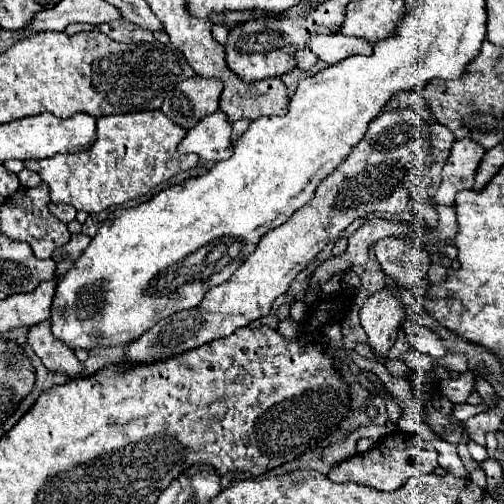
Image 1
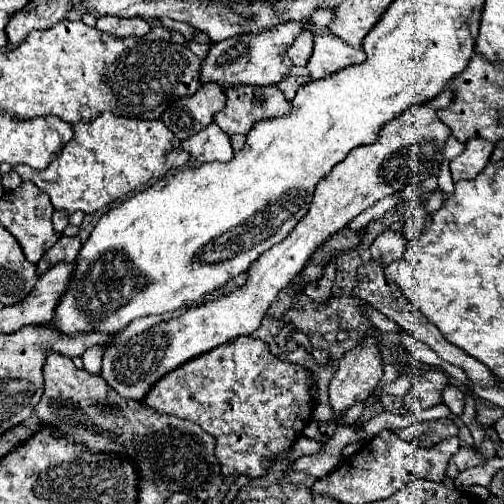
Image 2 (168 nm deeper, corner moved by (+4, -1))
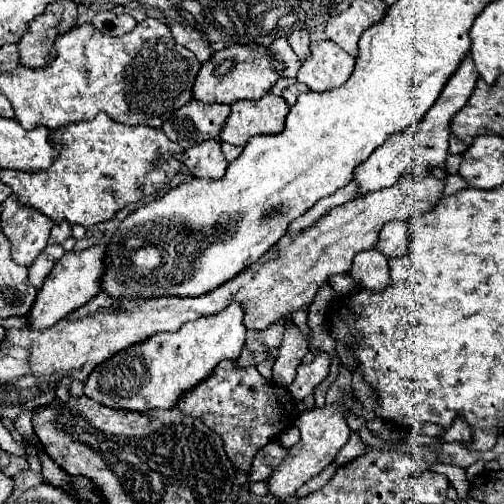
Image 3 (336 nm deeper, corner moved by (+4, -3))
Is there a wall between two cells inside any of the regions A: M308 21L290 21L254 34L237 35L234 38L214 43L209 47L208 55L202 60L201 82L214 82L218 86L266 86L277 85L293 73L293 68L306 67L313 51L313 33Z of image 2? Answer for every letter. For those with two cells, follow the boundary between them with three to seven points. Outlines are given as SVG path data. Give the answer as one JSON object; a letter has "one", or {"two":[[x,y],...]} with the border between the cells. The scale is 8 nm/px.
{"A":{"two":[[310,32],[301,33],[287,48],[287,56],[294,66]]}}

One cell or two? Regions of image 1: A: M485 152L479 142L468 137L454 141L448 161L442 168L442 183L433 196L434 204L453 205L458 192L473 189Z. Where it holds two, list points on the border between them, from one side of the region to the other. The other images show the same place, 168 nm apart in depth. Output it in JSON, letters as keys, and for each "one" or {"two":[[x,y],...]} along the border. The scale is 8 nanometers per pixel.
{"A":"one"}

